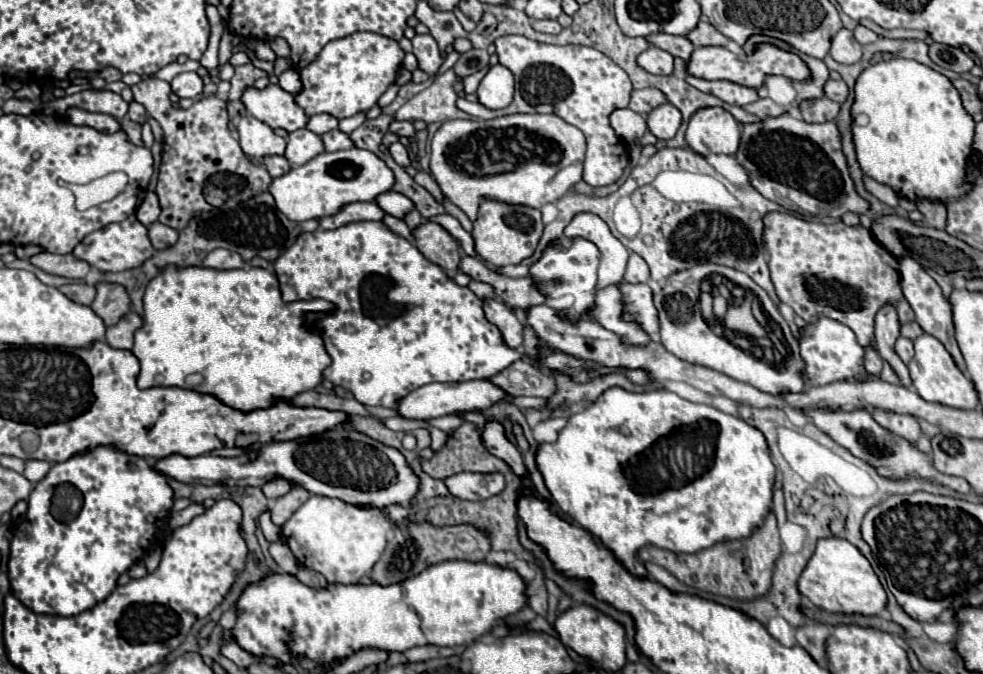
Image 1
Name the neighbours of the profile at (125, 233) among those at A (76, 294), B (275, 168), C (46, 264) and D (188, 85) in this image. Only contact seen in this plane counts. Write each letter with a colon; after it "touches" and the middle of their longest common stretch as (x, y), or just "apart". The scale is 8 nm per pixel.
A: apart
B: apart
C: touches (82, 260)
D: apart

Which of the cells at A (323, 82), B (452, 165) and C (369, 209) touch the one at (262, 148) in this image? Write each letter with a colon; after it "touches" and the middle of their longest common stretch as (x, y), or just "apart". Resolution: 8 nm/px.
A: apart
B: apart
C: apart

